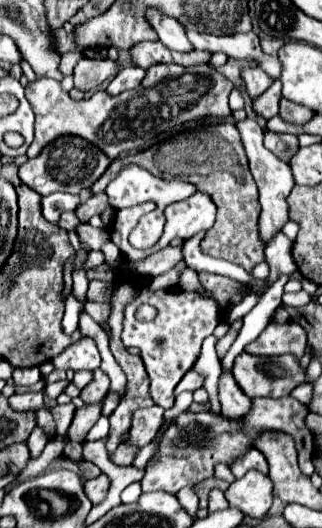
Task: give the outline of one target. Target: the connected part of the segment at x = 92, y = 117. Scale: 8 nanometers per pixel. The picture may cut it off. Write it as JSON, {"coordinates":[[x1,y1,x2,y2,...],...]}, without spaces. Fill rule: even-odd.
{"coordinates":[[203,63,193,69,181,65,153,65,147,69,143,83,137,89,119,93,115,97,105,91,97,91,89,99,75,101,61,89,57,81,37,79,25,87,25,97,35,113,35,141,27,149,27,157,37,157,43,145,51,143,63,133,79,135,107,153,107,157,119,157,121,153,139,151,151,145,151,141,181,123,197,121,203,117,227,119,231,115,227,97,231,91,231,81,219,73,215,67]]}

